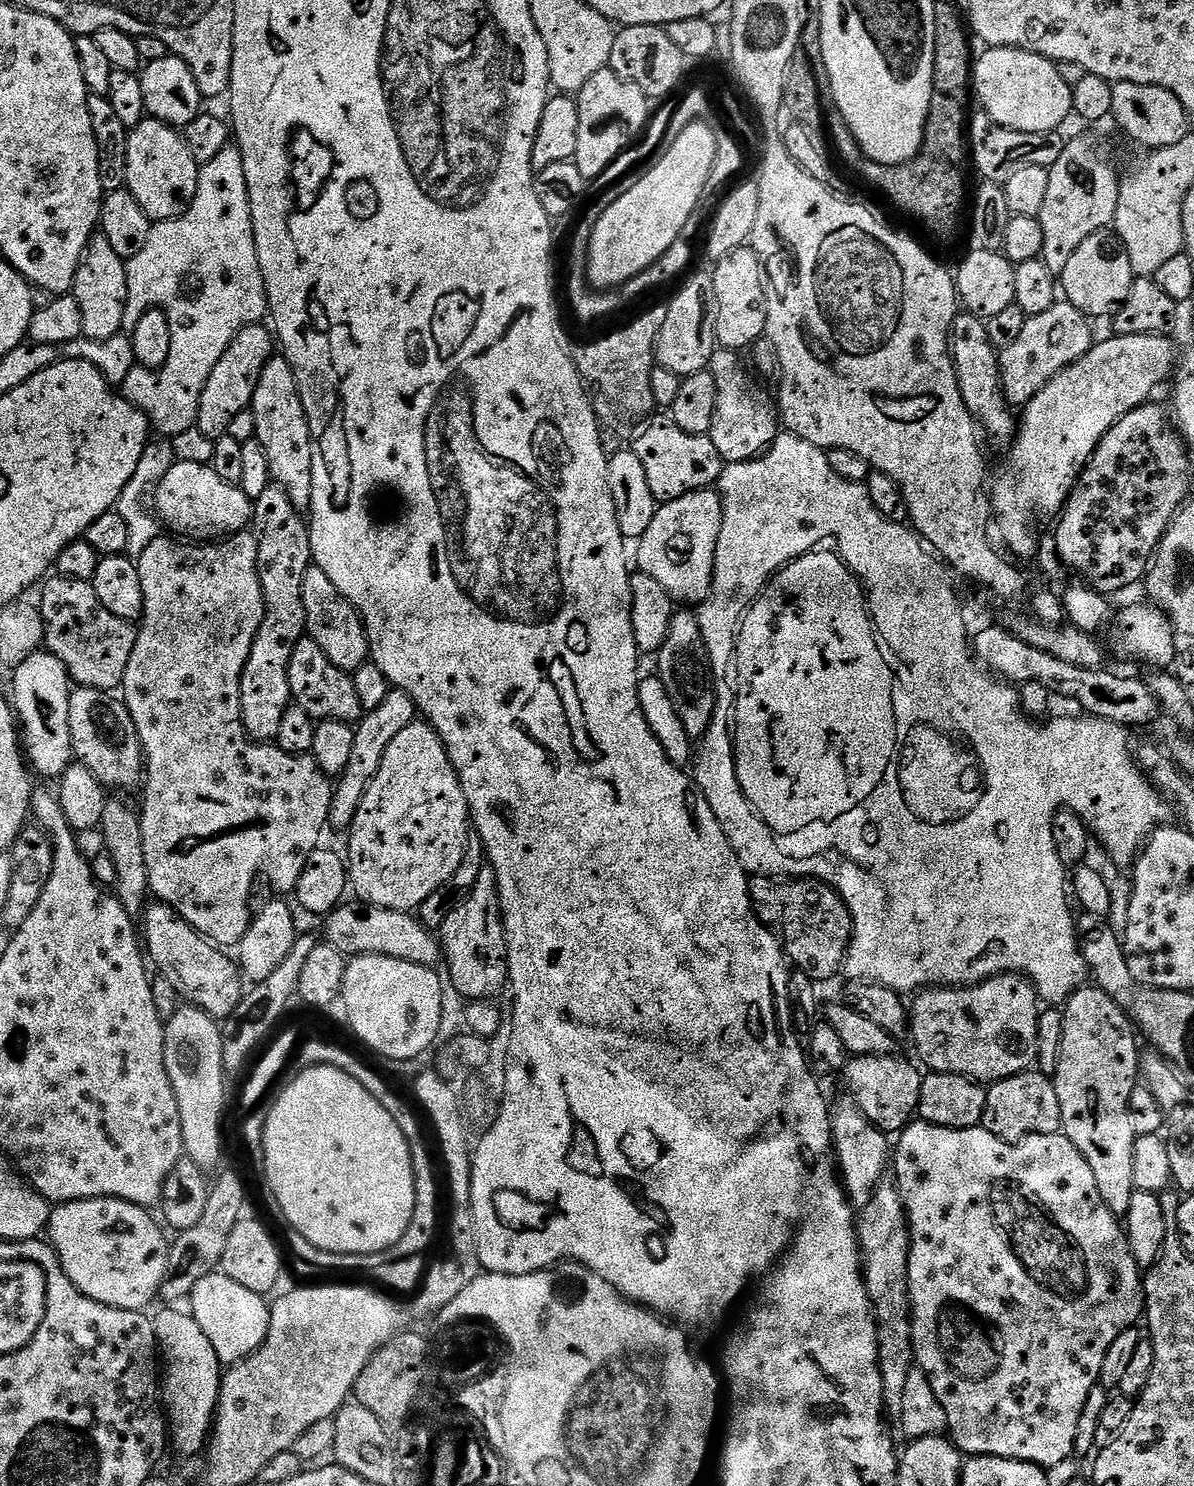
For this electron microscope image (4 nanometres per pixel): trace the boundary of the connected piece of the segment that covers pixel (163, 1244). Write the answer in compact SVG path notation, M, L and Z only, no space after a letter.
M99 1196L97 1200L72 1200L51 1209L46 1229L47 1239L55 1248L64 1273L82 1295L111 1308L131 1312L147 1309L147 1304L157 1299L160 1288L168 1279L170 1240L168 1244L164 1237L165 1229L158 1220L156 1225L155 1218L148 1212L151 1211L145 1205L131 1204L113 1196Z

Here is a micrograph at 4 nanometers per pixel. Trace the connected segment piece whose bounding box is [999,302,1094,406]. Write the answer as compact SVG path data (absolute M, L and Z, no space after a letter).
M1057 302L1046 314L1029 316L1018 342L1003 349L1000 358L1000 387L1009 405L1023 406L1032 401L1062 370L1078 362L1092 349L1093 321L1073 304Z

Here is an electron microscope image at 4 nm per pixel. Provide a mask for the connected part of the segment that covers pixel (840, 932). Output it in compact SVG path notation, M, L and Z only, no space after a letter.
M753 875L748 893L755 916L779 932L785 956L799 971L818 984L843 971L852 941L852 914L834 888L817 879L775 880Z

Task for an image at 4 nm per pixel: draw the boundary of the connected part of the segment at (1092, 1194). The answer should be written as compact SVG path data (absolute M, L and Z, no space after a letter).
M913 1122L899 1133L897 1142L894 1144L894 1172L896 1177L894 1183L896 1189L900 1191L900 1197L904 1203L904 1208L908 1211L908 1229L912 1235L912 1249L910 1250L910 1262L908 1263L908 1296L912 1300L912 1351L915 1363L919 1371L925 1372L928 1376L930 1386L934 1386L934 1394L946 1410L946 1429L947 1435L953 1444L960 1449L961 1453L973 1456L997 1456L1007 1460L1027 1460L1030 1464L1038 1464L1045 1470L1052 1470L1055 1464L1063 1462L1067 1456L1071 1457L1074 1453L1074 1438L1078 1434L1078 1418L1082 1418L1082 1406L1086 1406L1086 1398L1090 1398L1090 1390L1094 1390L1100 1383L1100 1371L1102 1362L1106 1362L1106 1350L1114 1346L1114 1338L1122 1334L1126 1329L1133 1327L1145 1315L1144 1282L1142 1279L1142 1269L1134 1262L1134 1254L1130 1254L1130 1246L1125 1229L1121 1221L1113 1215L1110 1209L1102 1202L1098 1194L1098 1186L1094 1182L1094 1174L1090 1171L1090 1166L1086 1158L1070 1142L1067 1136L1051 1132L1039 1137L1040 1152L1036 1148L1027 1148L1029 1145L1024 1142L1009 1142L1000 1140L994 1134L990 1134L983 1128L940 1128L936 1124L925 1124L923 1122Z

